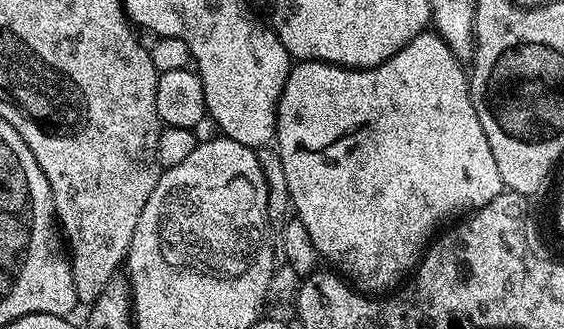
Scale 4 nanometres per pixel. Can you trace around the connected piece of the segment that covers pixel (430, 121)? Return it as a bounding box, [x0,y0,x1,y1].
[275,29,503,297]

